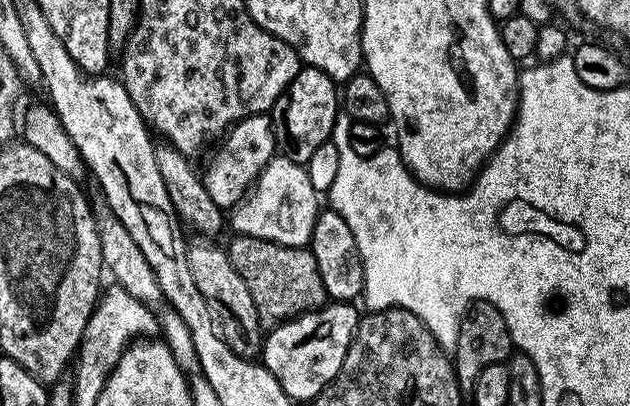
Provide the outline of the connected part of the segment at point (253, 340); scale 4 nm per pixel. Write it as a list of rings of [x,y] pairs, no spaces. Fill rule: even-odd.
[[[195,236],[187,243],[187,259],[189,272],[193,272],[193,280],[197,283],[197,292],[205,296],[213,324],[217,324],[217,332],[221,332],[225,344],[229,344],[229,348],[233,348],[233,352],[242,358],[254,359],[263,348],[264,335],[259,334],[261,323],[253,304],[253,296],[249,296],[249,288],[245,288],[241,272],[233,268],[226,249],[222,245],[219,247],[210,237]]]

